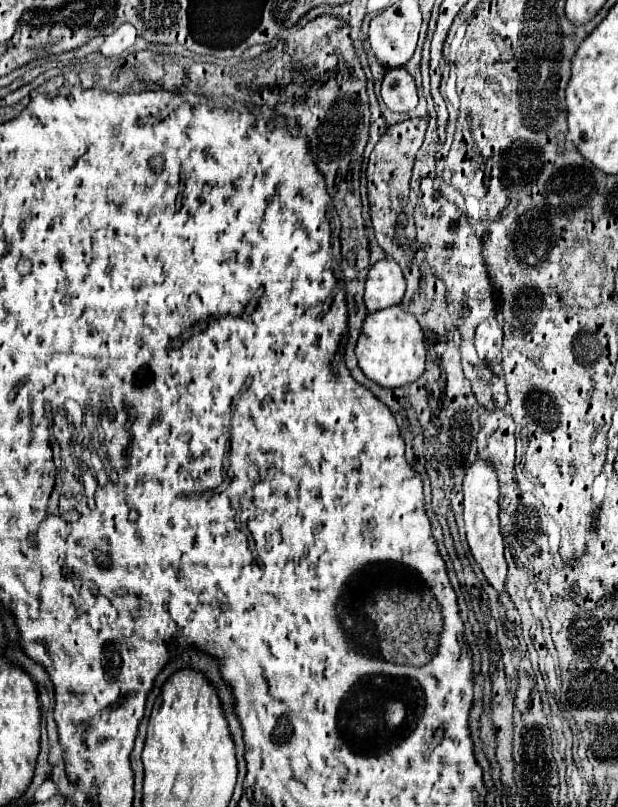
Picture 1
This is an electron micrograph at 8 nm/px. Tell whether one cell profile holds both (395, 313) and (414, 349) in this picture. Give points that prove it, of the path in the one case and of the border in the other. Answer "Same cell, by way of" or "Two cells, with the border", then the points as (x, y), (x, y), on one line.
Same cell, by way of (391, 323), (399, 343), (401, 351)

